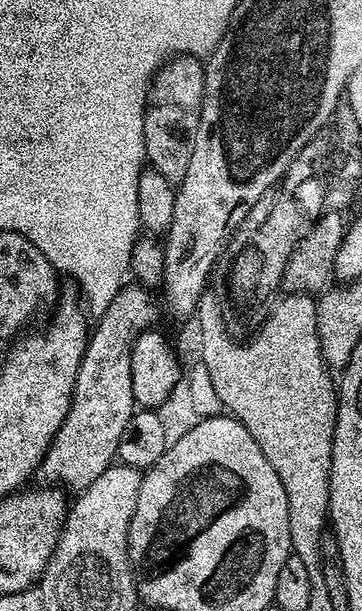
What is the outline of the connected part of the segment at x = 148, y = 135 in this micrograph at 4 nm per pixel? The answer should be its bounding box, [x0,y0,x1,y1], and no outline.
[143,58,205,182]

